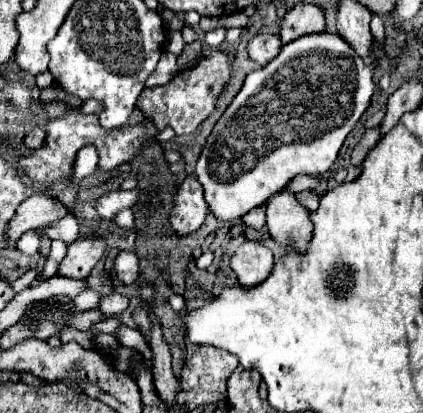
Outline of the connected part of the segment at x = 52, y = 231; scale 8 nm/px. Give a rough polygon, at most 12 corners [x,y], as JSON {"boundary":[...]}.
{"boundary":[[72,214],[38,228],[36,234],[66,244],[78,238]]}

